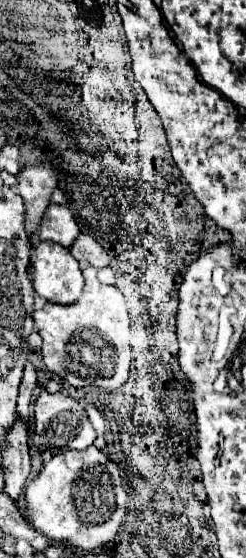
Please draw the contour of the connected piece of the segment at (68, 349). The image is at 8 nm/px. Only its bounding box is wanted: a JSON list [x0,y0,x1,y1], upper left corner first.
[33,266,131,392]

